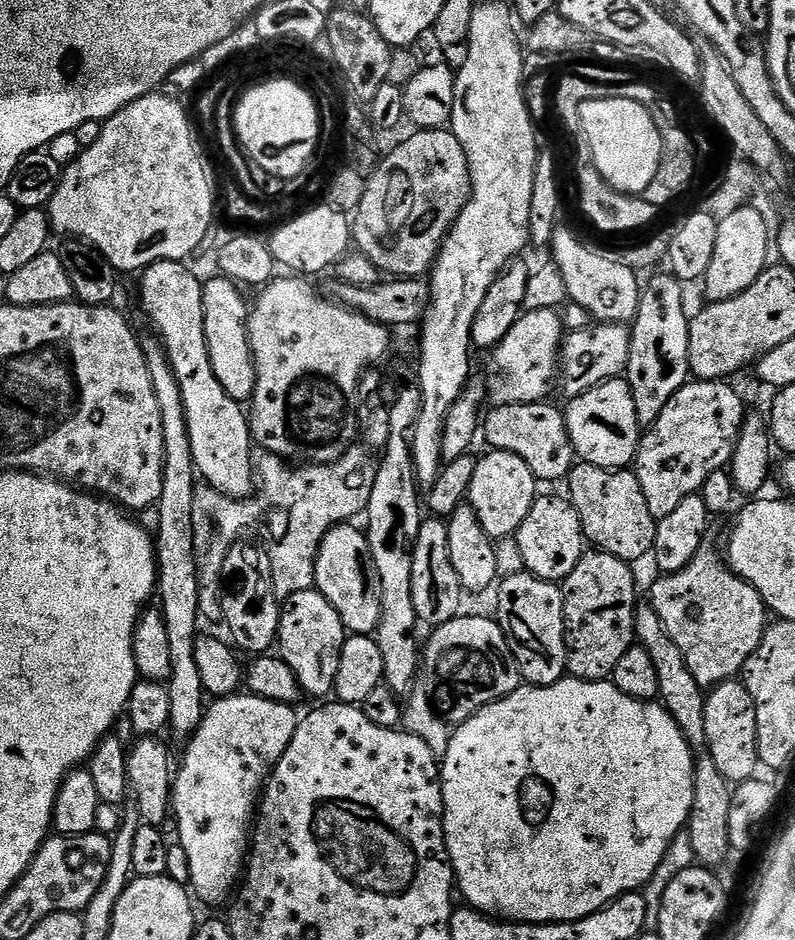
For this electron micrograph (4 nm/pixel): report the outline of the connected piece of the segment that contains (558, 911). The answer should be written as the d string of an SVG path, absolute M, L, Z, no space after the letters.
M565 678L557 684L551 684L545 688L539 686L521 686L518 691L512 692L506 698L495 700L493 704L488 704L484 708L479 708L473 716L466 720L461 720L455 725L450 746L442 758L440 764L440 785L442 786L442 798L444 799L444 841L448 847L448 859L452 866L455 883L458 885L458 892L465 896L467 903L475 908L477 912L493 918L499 918L505 922L515 922L517 924L569 924L572 920L581 920L595 912L601 912L608 907L613 900L628 892L635 892L643 889L651 880L651 876L658 870L659 863L663 856L667 854L667 848L674 840L674 836L686 828L688 815L692 812L692 799L694 798L694 750L689 747L682 730L678 730L678 722L664 709L664 705L659 702L649 702L646 700L635 700L633 696L628 696L622 690L618 690L615 684L608 680L578 680L575 678Z

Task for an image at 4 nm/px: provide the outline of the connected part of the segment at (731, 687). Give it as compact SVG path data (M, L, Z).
M733 678L716 685L705 695L706 751L714 758L714 766L733 785L751 780L757 775L760 764L758 754L758 714L754 710L754 698L739 679Z

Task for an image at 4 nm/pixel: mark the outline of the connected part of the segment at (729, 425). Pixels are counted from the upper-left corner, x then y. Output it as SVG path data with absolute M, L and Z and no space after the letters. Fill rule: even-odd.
M698 379L683 384L678 394L666 402L666 410L641 435L634 471L655 520L666 518L682 498L697 495L712 472L731 465L746 409L743 398L730 385Z

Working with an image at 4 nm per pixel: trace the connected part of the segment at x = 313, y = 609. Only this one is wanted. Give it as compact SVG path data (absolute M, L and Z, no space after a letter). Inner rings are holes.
M313 588L297 592L283 603L278 637L278 655L281 660L286 662L286 666L290 666L290 670L294 672L294 678L300 684L301 693L308 695L309 692L312 696L324 696L320 698L328 698L333 695L336 675L338 674L338 662L342 658L342 646L347 637L348 631L344 627L341 616L334 610L333 604L319 592L319 589Z

